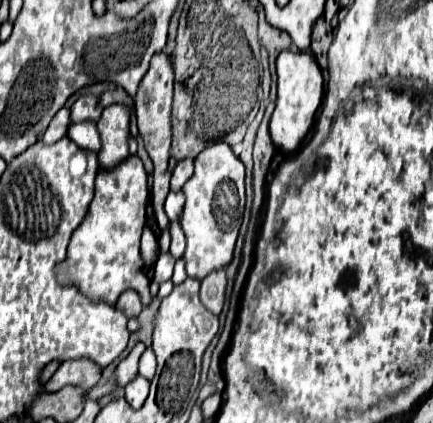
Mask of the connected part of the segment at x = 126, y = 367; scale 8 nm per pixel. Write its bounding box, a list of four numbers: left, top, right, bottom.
[116,342,144,388]

